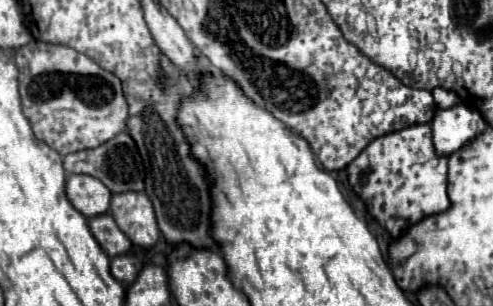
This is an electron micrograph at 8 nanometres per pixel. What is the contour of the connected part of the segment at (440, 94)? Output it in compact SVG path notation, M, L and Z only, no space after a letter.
M435 87L435 91L431 91L435 103L439 109L447 109L447 107L453 107L459 103L457 95L453 91L447 91L447 89L441 89L441 87Z

